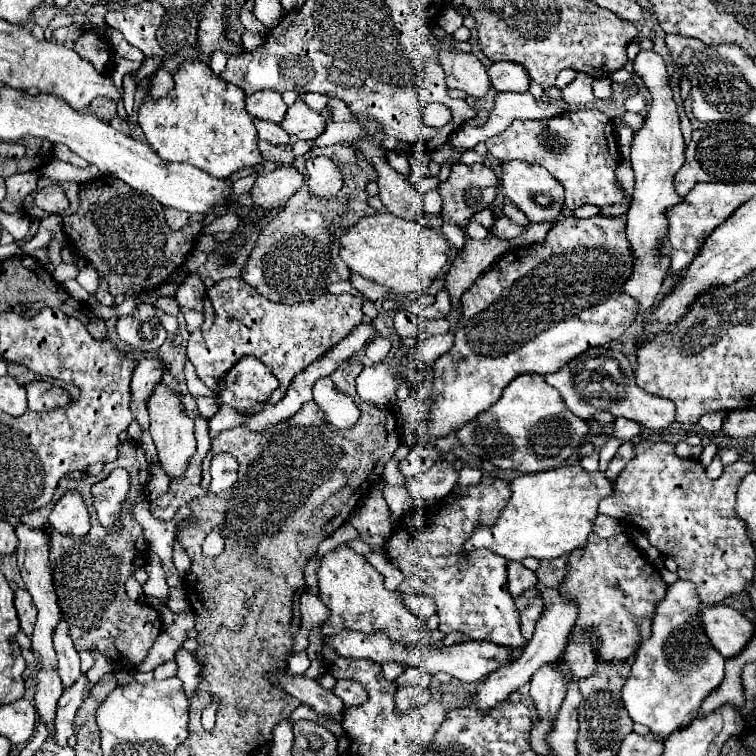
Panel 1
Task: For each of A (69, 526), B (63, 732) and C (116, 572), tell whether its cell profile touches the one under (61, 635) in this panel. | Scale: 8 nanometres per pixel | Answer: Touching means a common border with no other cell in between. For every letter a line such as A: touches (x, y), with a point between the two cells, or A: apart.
A: apart
B: touches (74, 682)
C: touches (69, 635)

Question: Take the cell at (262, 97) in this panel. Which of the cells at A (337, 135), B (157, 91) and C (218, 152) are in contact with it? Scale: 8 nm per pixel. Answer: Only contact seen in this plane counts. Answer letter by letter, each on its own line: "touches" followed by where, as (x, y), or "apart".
A: apart
B: apart
C: touches (246, 108)

